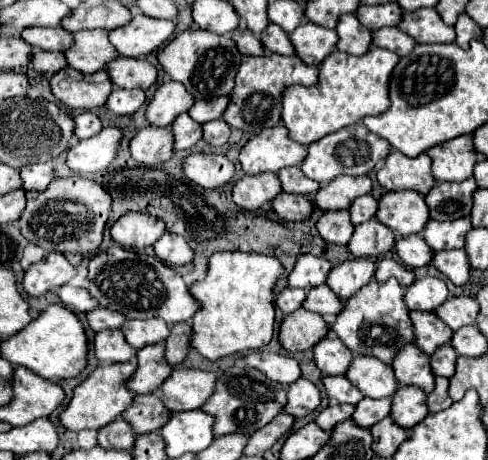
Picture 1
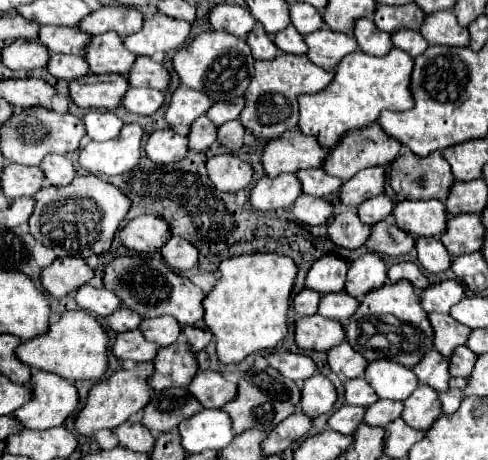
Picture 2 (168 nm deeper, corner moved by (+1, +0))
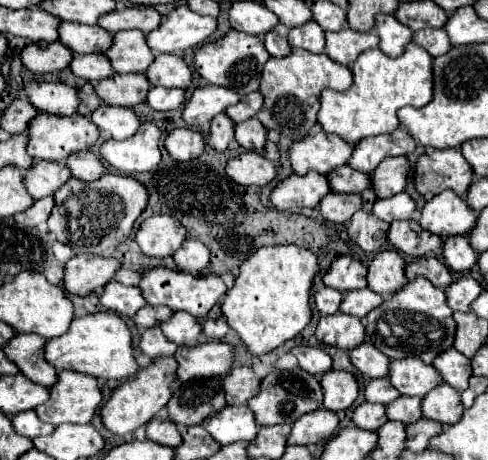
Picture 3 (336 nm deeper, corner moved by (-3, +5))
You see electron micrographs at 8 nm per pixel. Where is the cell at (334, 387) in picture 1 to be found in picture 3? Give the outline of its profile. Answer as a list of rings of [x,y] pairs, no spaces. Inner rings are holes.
[[[374,378],[364,382],[364,398],[366,402],[378,402],[388,404],[392,398],[398,398],[400,392],[388,382],[388,378]]]

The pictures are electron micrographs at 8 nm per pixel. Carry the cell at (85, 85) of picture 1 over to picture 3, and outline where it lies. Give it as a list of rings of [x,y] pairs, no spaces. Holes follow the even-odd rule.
[[[116,74],[112,78],[104,78],[94,84],[96,94],[112,106],[136,106],[144,102],[144,94],[148,92],[150,82],[144,74]]]

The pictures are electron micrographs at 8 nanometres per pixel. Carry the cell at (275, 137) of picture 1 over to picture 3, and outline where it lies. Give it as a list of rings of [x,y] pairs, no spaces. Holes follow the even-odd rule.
[[[318,132],[314,136],[306,136],[288,146],[288,160],[296,174],[306,174],[308,170],[316,170],[326,174],[336,166],[344,166],[352,154],[352,146],[348,146],[336,134]]]

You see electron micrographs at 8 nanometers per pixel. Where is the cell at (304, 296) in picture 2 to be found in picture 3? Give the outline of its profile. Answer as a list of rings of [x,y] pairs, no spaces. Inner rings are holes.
[[[322,288],[314,294],[314,304],[320,314],[334,314],[338,312],[338,304],[342,302],[342,292],[334,288]]]

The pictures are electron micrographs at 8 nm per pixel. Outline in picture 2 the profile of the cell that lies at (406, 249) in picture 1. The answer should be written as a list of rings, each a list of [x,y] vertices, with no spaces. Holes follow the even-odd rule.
[[[418,237],[416,251],[418,251],[418,261],[430,273],[444,273],[452,265],[452,257],[448,255],[446,247],[440,243],[438,237]]]

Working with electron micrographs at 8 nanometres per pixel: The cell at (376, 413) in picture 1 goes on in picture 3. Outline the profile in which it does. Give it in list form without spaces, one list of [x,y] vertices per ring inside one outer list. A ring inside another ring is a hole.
[[[400,396],[386,404],[386,416],[388,420],[398,420],[398,422],[418,422],[422,418],[420,414],[420,398],[408,398]]]

